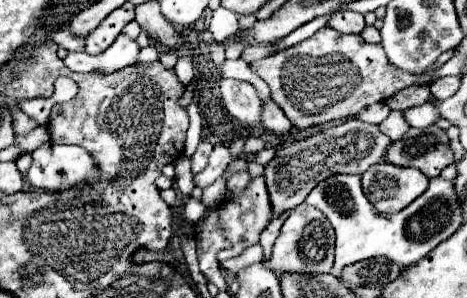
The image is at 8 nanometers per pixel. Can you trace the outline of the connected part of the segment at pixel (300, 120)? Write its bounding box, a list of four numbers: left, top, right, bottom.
[251,26,433,128]

